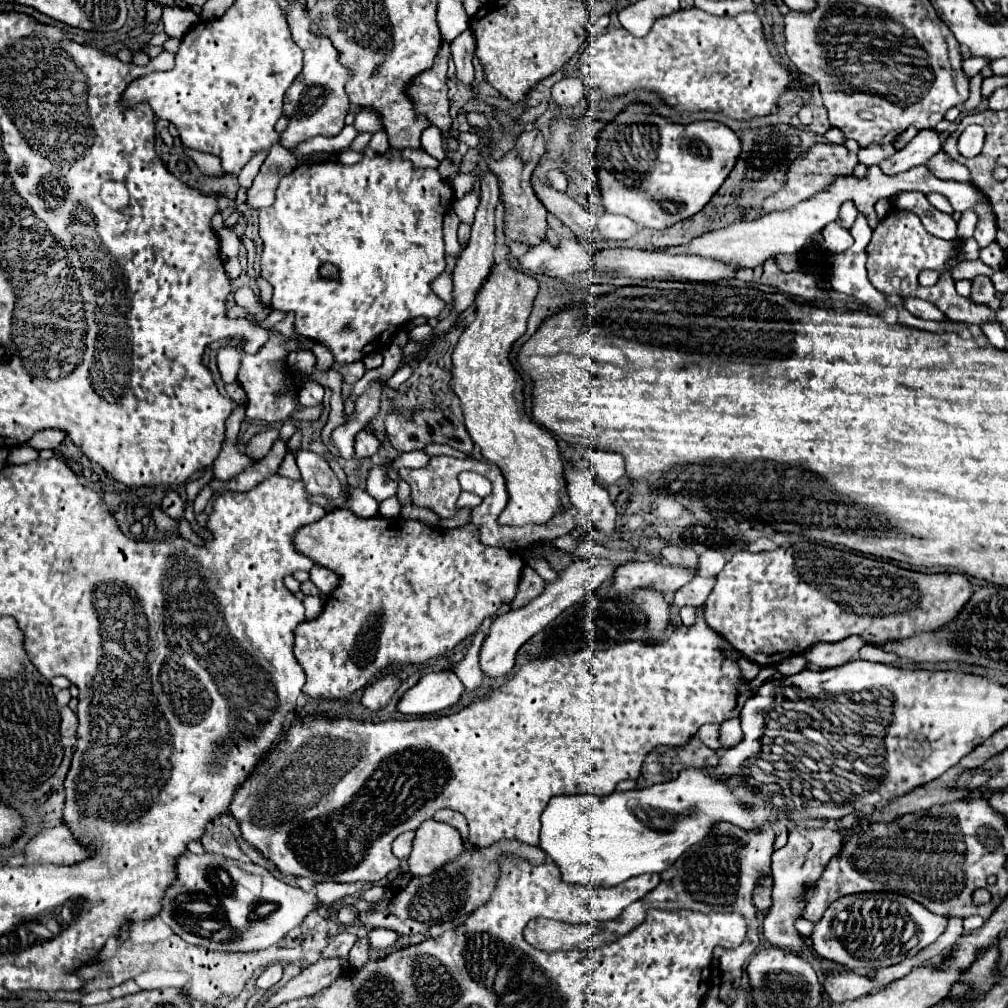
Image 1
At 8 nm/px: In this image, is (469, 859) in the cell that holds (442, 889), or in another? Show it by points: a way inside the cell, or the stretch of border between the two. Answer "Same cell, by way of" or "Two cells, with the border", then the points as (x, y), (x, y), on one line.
Same cell, by way of (462, 880)

